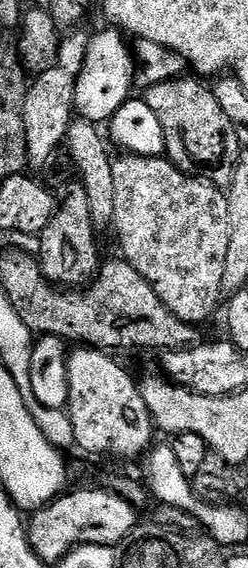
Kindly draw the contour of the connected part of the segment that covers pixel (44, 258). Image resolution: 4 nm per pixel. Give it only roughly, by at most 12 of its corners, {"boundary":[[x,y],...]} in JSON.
{"boundary":[[83,185],[37,237],[51,284],[83,287],[101,264]]}

